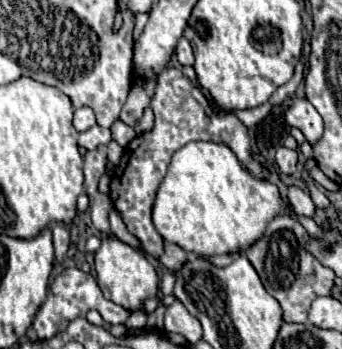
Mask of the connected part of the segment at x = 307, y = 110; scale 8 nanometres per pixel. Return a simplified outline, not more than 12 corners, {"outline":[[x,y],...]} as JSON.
{"outline":[[286,98],[284,116],[312,146],[324,120],[308,100]]}

